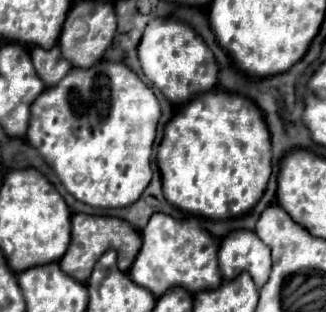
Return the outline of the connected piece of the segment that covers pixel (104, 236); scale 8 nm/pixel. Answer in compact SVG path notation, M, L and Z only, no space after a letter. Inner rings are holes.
M73 214L71 218L71 244L63 258L59 260L61 270L69 276L73 276L77 282L87 282L91 276L91 270L95 262L101 258L101 254L109 248L117 250L117 264L123 272L129 270L133 264L139 248L141 248L141 236L139 230L133 230L129 222L121 222L121 218L113 216L89 216L89 214Z

